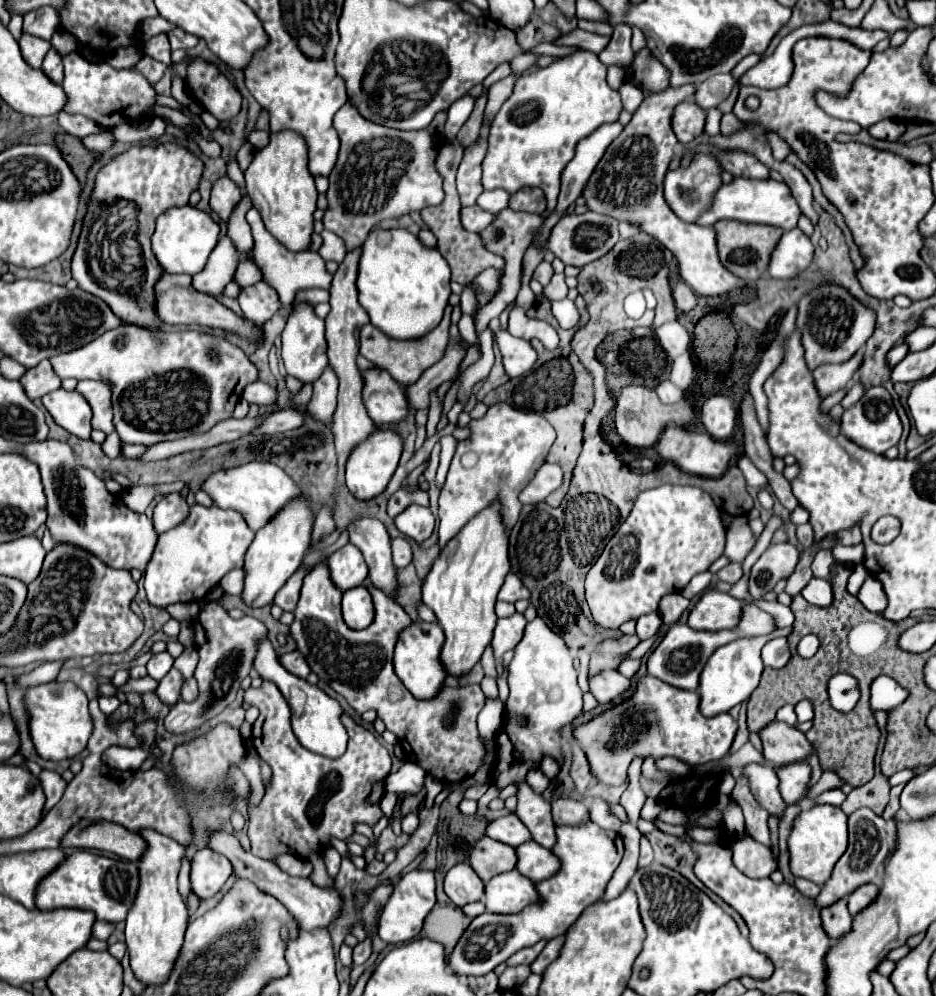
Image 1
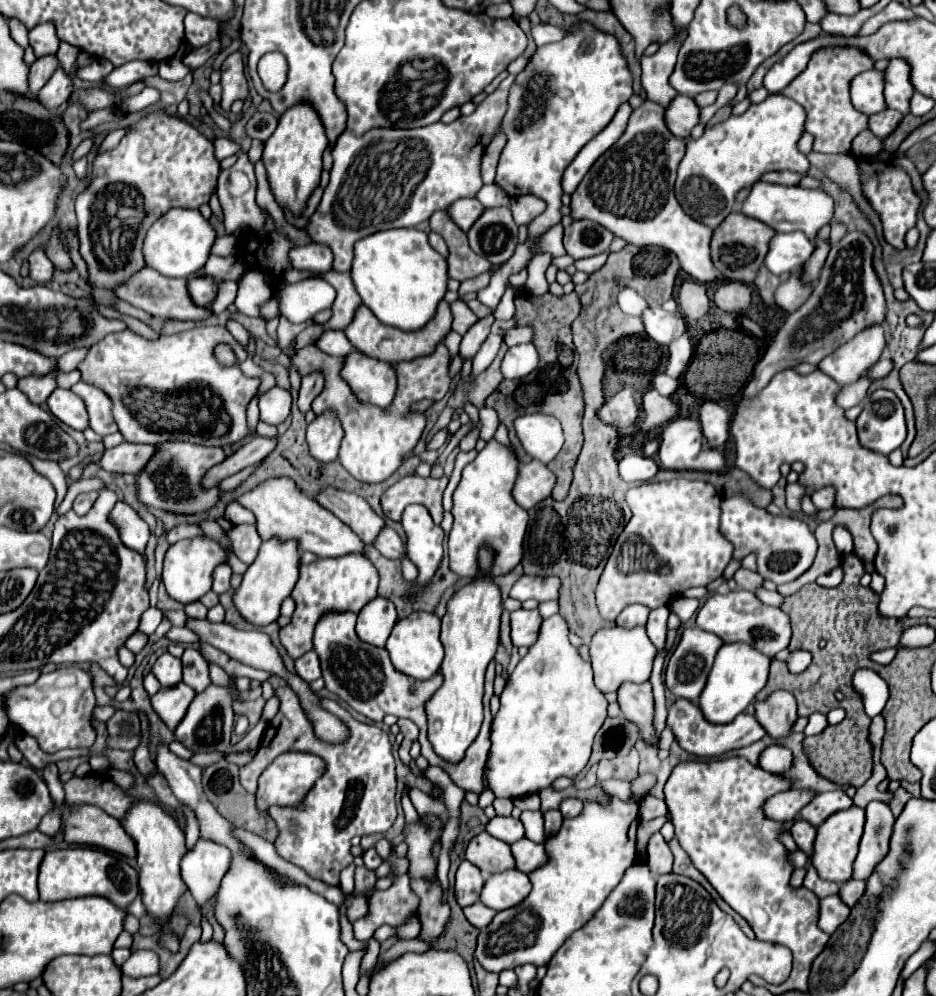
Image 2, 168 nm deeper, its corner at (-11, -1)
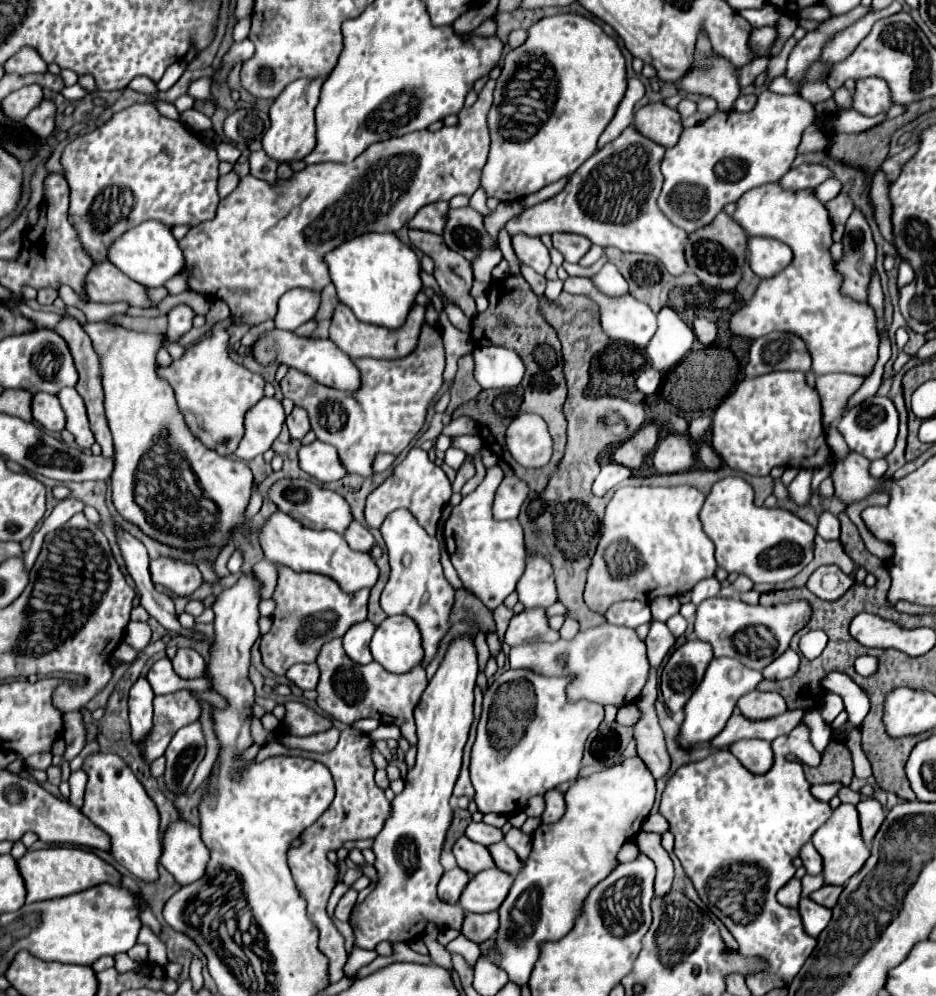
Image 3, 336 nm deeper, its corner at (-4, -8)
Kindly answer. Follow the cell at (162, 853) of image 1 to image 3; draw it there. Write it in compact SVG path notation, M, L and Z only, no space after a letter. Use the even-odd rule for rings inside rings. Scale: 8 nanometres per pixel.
M89 754L83 762L87 774L85 802L81 812L97 824L111 838L111 856L127 868L131 874L145 882L157 880L157 866L161 858L161 830L159 812L153 800L147 796L141 782L135 778L133 770L117 754Z

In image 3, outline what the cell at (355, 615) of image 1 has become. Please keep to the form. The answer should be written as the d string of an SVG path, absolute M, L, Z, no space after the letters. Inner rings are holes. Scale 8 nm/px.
M369 620L353 624L347 630L347 634L343 636L343 648L353 662L357 662L357 664L373 662L371 650L369 650L369 640L371 640L373 632L375 632L375 624L371 624Z

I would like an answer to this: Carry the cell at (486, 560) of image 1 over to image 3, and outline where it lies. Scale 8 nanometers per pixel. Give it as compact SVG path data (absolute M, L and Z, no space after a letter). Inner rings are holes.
M469 636L453 640L441 668L435 672L415 708L419 738L415 766L407 770L405 788L401 794L395 794L389 820L373 844L377 884L361 904L355 904L349 918L355 942L365 950L375 950L383 940L411 942L421 938L427 922L433 922L437 928L455 928L461 932L465 912L459 904L445 904L439 900L437 884L443 876L439 852L453 820L449 798L459 776L463 746L473 722L477 670L473 640Z

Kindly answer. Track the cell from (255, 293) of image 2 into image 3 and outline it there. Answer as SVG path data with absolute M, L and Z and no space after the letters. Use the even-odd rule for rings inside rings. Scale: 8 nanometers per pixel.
M231 318L219 322L211 338L199 340L195 346L187 348L181 360L175 360L169 368L159 368L159 376L165 378L173 390L179 404L179 410L185 416L191 432L211 450L221 456L231 456L245 434L245 414L247 410L263 398L265 380L259 374L235 364L229 358L229 336L227 328Z

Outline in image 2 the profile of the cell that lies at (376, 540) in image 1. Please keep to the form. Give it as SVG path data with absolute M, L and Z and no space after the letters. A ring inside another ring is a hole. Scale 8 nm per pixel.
M338 489L322 491L316 501L332 511L340 521L344 521L366 545L374 545L380 529L384 529L384 519L372 511L372 507L358 495Z

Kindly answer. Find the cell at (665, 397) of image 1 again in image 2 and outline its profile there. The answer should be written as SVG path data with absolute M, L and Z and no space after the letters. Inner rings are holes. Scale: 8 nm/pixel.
M658 373L658 375L654 377L654 389L656 389L662 397L672 397L672 395L676 393L678 385L680 385L680 383L678 383L676 379L668 377L666 373Z

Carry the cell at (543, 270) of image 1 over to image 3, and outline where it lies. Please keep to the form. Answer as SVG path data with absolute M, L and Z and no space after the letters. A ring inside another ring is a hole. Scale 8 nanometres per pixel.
M569 278L565 280L563 286L565 292L569 294L579 294L579 296L587 296L591 298L597 306L599 306L599 320L601 320L601 328L603 332L611 338L611 340L625 340L625 342L633 342L639 348L645 348L645 344L653 338L653 332L657 330L657 316L653 314L653 310L645 304L635 300L631 294L623 294L617 298L611 298L607 294L603 294L591 278Z

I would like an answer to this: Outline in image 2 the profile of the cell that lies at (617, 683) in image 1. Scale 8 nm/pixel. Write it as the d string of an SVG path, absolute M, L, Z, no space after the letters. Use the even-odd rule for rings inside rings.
M624 683L618 689L618 705L622 715L640 727L644 741L654 735L652 717L654 717L654 699L652 699L652 685L646 683Z

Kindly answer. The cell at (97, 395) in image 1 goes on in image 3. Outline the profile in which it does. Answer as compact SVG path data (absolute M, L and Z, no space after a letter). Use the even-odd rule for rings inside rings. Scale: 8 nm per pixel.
M63 388L59 394L59 404L65 412L65 428L75 436L75 444L79 448L91 448L93 432L89 428L89 420L85 416L85 404L75 388Z

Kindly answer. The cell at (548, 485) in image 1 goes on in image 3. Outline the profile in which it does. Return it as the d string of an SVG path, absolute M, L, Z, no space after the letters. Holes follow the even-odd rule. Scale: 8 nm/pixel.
M507 476L499 484L493 500L493 518L495 520L509 520L519 516L519 508L529 494L529 486L519 480L517 476Z

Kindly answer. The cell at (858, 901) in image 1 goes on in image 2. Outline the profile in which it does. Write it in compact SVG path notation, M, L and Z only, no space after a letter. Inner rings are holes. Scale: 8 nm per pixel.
M846 881L846 885L842 887L842 891L840 891L840 897L842 897L842 901L848 905L848 907L852 907L852 905L856 905L856 901L860 901L860 897L864 895L864 885L866 885L866 881Z

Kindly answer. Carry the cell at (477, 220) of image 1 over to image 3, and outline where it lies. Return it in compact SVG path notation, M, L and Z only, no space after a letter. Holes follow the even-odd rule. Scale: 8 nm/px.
M447 202L429 204L429 206L421 208L421 212L417 212L417 216L413 216L413 220L409 220L407 228L417 228L417 230L425 230L425 232L441 234L443 228L445 228L447 208L449 208Z

